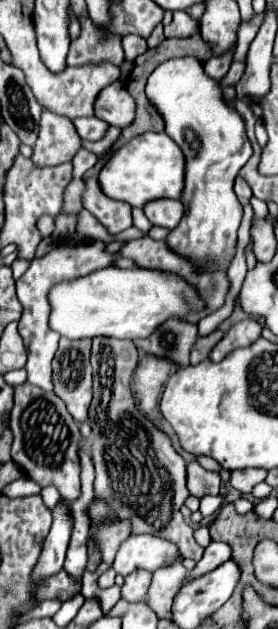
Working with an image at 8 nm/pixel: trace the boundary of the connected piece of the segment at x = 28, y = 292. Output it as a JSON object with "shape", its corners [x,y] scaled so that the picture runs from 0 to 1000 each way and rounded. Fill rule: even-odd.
{"shape":[[[335,382],[306,391],[191,391],[183,401],[169,401],[155,410],[126,410],[104,423],[104,429],[61,445],[61,471],[83,483],[83,502],[68,509],[68,531],[83,534],[97,553],[104,553],[104,572],[97,572],[97,607],[119,614],[140,614],[155,620],[191,620],[183,610],[183,572],[191,563],[205,560],[205,544],[212,531],[176,521],[176,499],[183,499],[183,483],[176,483],[176,461],[198,455],[212,445],[234,442],[277,442],[306,439],[320,432],[363,429],[399,423],[428,404],[385,401],[385,388],[363,382]]]}

